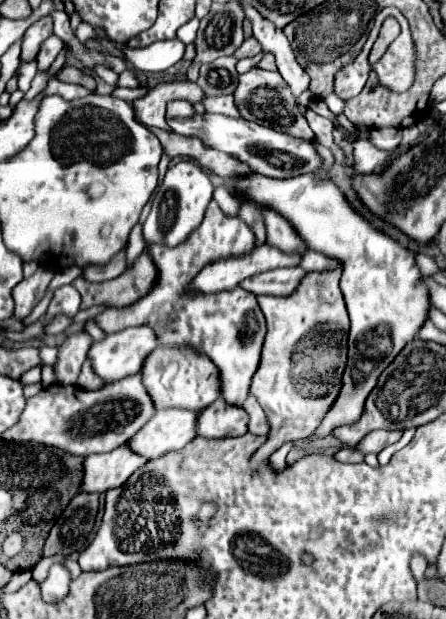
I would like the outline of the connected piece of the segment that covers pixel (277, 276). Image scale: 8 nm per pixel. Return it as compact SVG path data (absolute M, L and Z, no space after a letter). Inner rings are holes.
M278 268L278 270L266 272L266 274L256 274L254 278L248 278L246 282L242 282L240 286L256 296L260 296L260 294L290 296L306 274L308 272L302 268Z

